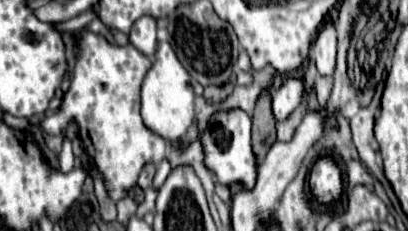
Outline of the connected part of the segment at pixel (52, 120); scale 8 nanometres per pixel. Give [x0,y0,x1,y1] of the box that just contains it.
[43,30,167,200]

